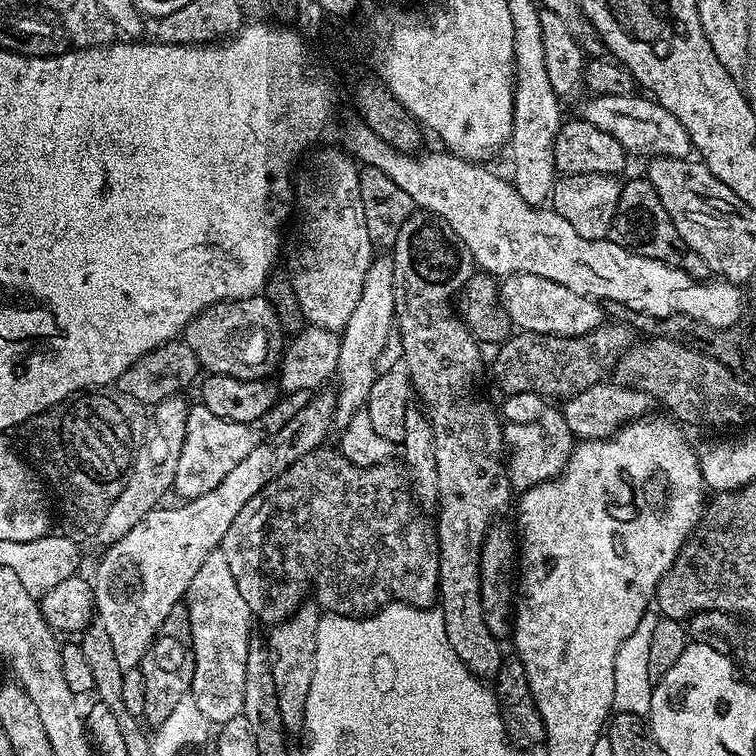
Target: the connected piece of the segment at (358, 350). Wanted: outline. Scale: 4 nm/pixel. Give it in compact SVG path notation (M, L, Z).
M380 254L373 259L366 270L366 282L362 282L362 298L358 298L358 306L354 306L354 314L346 322L339 333L340 353L336 373L334 375L334 395L336 409L332 415L333 425L337 429L344 428L354 418L354 414L365 407L370 386L374 386L378 375L376 363L388 344L388 335L393 335L396 311L394 310L394 266L392 257Z

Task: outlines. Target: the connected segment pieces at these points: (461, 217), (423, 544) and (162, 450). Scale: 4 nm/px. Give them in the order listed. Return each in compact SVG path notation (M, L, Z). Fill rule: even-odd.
M363 122L355 123L345 130L343 147L361 165L382 170L382 174L386 174L397 184L398 190L406 190L417 209L430 212L443 220L450 231L464 243L466 250L470 250L475 267L489 272L491 276L503 278L514 274L538 274L538 278L550 278L550 282L558 282L558 286L566 286L566 290L574 290L574 294L590 296L593 300L613 300L632 312L645 312L653 318L687 314L711 328L729 328L745 315L744 296L740 293L743 291L723 278L712 278L705 282L680 268L637 256L615 239L582 238L582 234L578 234L578 230L574 230L574 226L570 226L566 218L553 212L551 207L527 204L511 182L505 177L503 180L502 177L495 176L490 169L484 168L488 166L483 163L462 160L447 150L425 151L423 155L400 152L382 142L382 138L378 138L378 134L370 130L370 126Z
M339 450L323 452L314 451L298 458L298 462L294 462L294 466L287 468L278 479L271 480L261 492L254 494L254 498L250 498L250 502L246 502L246 506L242 506L242 510L238 510L234 522L230 522L230 530L226 530L226 538L222 538L218 549L230 566L230 574L234 574L234 582L238 586L238 591L242 593L242 599L246 602L246 606L250 606L253 617L259 623L261 620L262 623L268 624L267 626L280 624L286 617L292 615L301 604L305 603L307 596L304 595L308 592L308 584L312 584L312 592L316 595L315 603L325 613L338 616L368 612L369 609L376 608L382 600L392 596L400 596L412 601L427 601L429 596L432 596L432 593L440 587L440 557L430 539L429 529L427 532L423 522L420 521L419 514L421 515L421 513L414 503L405 473L399 467L396 469L395 463L392 462L372 464L369 468L361 468L359 464L353 464L351 460L344 457Z
M183 395L171 396L162 402L153 405L145 421L142 442L135 452L132 460L132 468L128 473L126 483L121 494L111 503L94 535L95 541L99 541L101 547L108 547L128 534L163 500L164 494L175 485L179 455L182 452L182 442L185 441L186 418L188 417L189 403L184 402Z

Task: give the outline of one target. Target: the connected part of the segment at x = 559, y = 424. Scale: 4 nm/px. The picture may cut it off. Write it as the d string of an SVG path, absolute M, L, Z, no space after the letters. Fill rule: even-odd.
M545 407L544 412L534 422L505 423L503 429L504 442L510 453L506 460L508 477L517 493L523 494L528 488L538 486L563 473L574 447L574 437L566 426L566 418L559 407Z

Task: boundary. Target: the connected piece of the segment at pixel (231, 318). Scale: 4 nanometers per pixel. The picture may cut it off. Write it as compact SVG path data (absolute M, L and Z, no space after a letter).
M260 294L210 305L184 327L182 339L187 348L194 350L201 369L239 380L271 377L277 371L286 347L286 333L270 302Z

